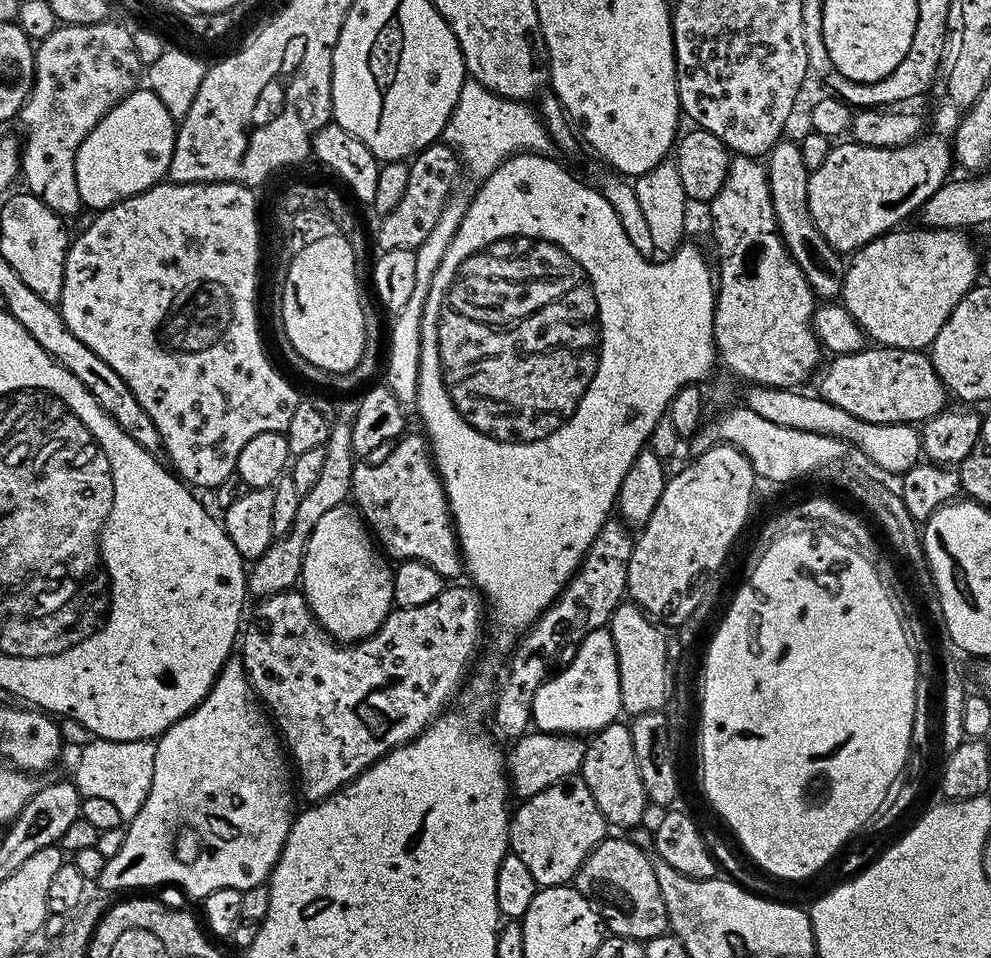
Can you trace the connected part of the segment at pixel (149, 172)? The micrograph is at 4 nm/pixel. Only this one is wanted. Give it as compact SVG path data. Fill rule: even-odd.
M137 90L115 104L88 132L76 151L76 177L85 209L109 208L119 200L137 196L167 177L176 141L177 121L151 90Z

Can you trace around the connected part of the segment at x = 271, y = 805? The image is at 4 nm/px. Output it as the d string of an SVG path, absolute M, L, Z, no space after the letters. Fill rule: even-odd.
M239 658L228 659L222 666L222 670L216 675L216 681L212 683L212 688L206 694L204 701L193 712L186 714L178 722L174 722L174 726L165 730L155 743L153 781L150 782L149 793L146 794L145 802L138 810L137 816L127 821L124 828L122 850L118 850L118 854L114 854L114 858L104 861L104 869L98 881L99 887L104 887L103 891L111 894L110 892L120 892L123 888L152 890L148 888L154 887L155 884L177 884L178 887L185 888L190 895L203 898L209 896L214 890L233 888L242 893L250 886L265 883L271 876L272 867L278 862L288 832L292 829L294 819L292 788L294 792L294 780L290 775L290 760L286 755L281 737L278 735L278 729L270 719L264 705L260 703L260 697L252 688L244 669L243 660Z

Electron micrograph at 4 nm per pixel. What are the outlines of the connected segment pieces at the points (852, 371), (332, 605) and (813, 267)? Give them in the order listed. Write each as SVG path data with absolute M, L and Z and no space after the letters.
M865 346L854 354L829 361L820 380L819 399L830 401L835 408L846 410L867 424L923 422L936 415L938 406L945 403L946 389L932 369L931 355L915 348Z
M345 502L327 508L312 527L304 548L299 583L320 627L337 642L355 642L374 635L392 611L393 571L393 565L378 547L364 517L351 503Z
M781 139L774 145L766 160L768 169L768 181L770 182L770 198L774 206L774 218L776 227L788 249L789 256L796 263L797 269L802 273L813 293L820 298L836 298L840 294L842 283L842 256L822 238L822 234L816 228L814 218L810 214L808 205L808 178L806 162L802 162L799 143Z

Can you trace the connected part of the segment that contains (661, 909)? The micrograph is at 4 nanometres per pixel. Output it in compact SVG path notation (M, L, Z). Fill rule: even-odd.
M605 838L576 871L574 887L595 903L611 935L647 942L669 931L666 902L658 890L652 856L631 838Z

